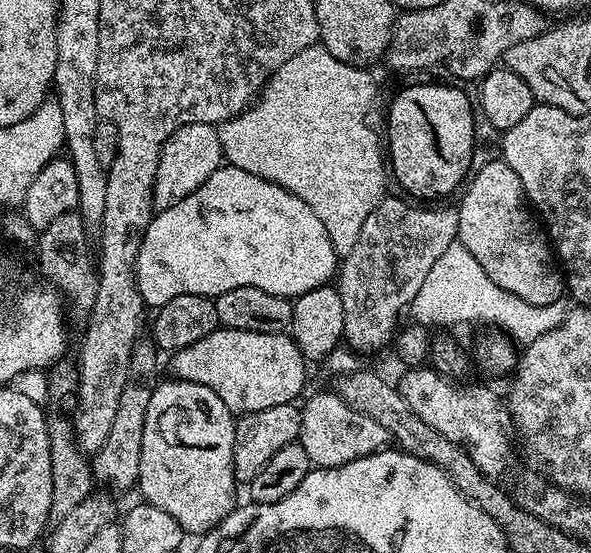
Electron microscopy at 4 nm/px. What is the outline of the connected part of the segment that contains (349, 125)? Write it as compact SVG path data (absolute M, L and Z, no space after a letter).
M321 44L309 46L304 48L304 52L296 52L296 56L292 56L292 60L288 60L279 70L275 70L270 75L261 94L258 95L253 104L247 106L241 114L228 119L217 127L223 159L229 165L244 168L244 172L252 172L252 176L260 176L264 180L276 183L277 186L283 186L288 192L292 192L302 202L308 204L310 210L316 212L317 219L324 224L325 232L332 240L334 253L340 258L346 257L349 252L352 252L352 247L356 244L357 237L360 236L360 231L364 228L364 222L368 220L369 213L379 206L388 192L386 190L388 166L384 153L385 109L378 102L378 86L374 83L374 78L370 73L369 69L349 66L336 60L336 56L332 56L332 52L328 52L326 46Z

